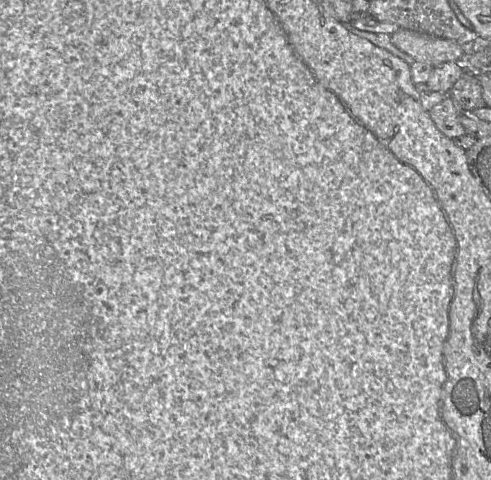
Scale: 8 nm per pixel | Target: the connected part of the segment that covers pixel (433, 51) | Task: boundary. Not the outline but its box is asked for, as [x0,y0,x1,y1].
[391,29,465,67]

